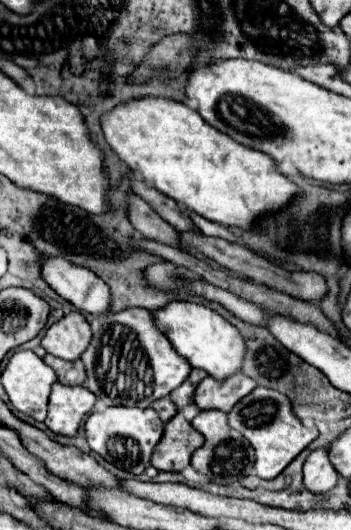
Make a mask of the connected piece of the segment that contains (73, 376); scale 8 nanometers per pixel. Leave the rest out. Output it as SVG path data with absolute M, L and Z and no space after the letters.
M46 354L44 356L44 362L50 364L58 376L58 382L60 384L84 384L86 382L86 368L82 364L82 360L74 360L74 362L68 362L68 360L62 360L62 358L56 358L52 354Z

